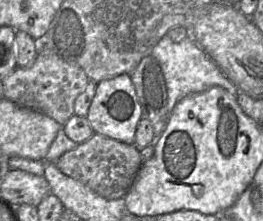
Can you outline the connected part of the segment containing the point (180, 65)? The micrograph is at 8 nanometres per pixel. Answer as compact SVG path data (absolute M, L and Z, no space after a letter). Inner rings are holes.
M164 35L152 48L151 56L158 62L164 76L169 116L180 100L214 86L220 86L235 95L239 93L238 89L224 75L214 61L209 58L206 52L189 37L174 43Z

